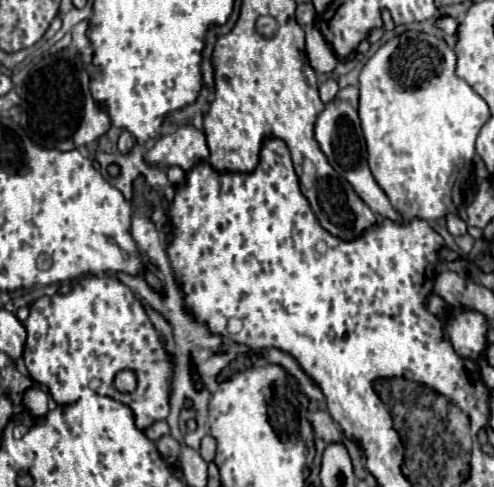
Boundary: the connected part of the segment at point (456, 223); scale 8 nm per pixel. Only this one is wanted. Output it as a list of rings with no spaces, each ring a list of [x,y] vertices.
[[[448,216],[446,218],[446,222],[448,222],[448,232],[452,234],[452,236],[464,236],[466,234],[466,222],[462,220],[462,218],[458,218],[458,216]]]

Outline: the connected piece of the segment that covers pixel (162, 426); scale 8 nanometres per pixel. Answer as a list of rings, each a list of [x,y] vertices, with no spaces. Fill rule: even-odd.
[[[160,420],[160,422],[152,424],[152,426],[148,426],[148,428],[144,430],[144,434],[146,434],[150,440],[158,440],[160,436],[168,434],[168,424],[166,424],[164,420]]]

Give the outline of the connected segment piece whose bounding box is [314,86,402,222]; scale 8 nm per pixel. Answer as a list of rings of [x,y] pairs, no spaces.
[[[346,86],[336,94],[336,100],[332,104],[326,104],[324,112],[318,116],[316,126],[314,126],[316,140],[320,144],[320,150],[328,156],[328,162],[336,168],[338,174],[342,174],[356,190],[356,194],[372,208],[374,214],[380,214],[382,218],[390,218],[394,222],[402,222],[402,216],[392,208],[388,196],[384,190],[376,184],[368,160],[366,160],[366,144],[360,132],[360,120],[358,120],[358,88],[356,86]]]

